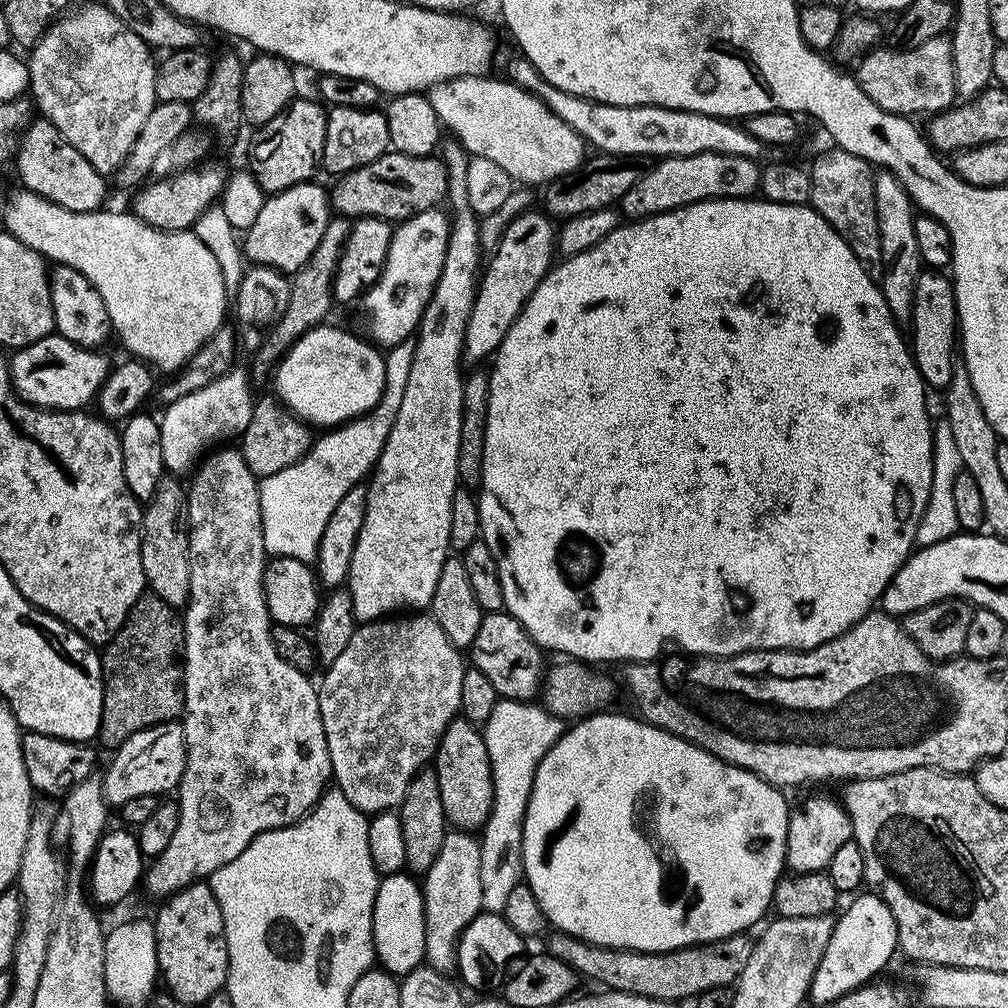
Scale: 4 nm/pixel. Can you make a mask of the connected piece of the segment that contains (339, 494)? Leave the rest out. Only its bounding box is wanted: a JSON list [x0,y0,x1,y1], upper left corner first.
[259,339,415,562]

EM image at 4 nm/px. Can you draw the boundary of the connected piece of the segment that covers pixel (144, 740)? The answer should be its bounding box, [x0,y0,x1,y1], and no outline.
[102,723,186,806]

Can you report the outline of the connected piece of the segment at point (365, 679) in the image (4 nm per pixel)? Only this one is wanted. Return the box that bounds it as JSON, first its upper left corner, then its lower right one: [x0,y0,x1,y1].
[319,614,466,814]

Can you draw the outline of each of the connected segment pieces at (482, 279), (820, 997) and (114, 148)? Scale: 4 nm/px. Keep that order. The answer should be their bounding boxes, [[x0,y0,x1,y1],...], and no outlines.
[[463,211,557,365],[808,894,897,1006],[27,2,158,174]]

